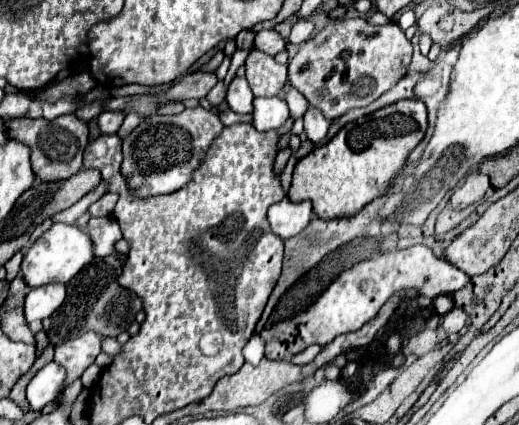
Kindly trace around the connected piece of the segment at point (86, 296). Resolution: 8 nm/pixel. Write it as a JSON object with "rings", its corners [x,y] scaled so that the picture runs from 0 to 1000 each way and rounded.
{"rings":[[[204,602],[204,607],[181,607],[162,635],[154,635],[131,664],[131,687],[123,706],[127,715],[85,753],[85,781],[92,786],[104,814],[135,795],[146,795],[170,776],[181,776],[200,791],[227,791],[231,781],[243,781],[250,772],[262,739],[274,729],[274,706],[258,687],[227,668],[231,645],[235,645],[235,612],[227,602]]]}

